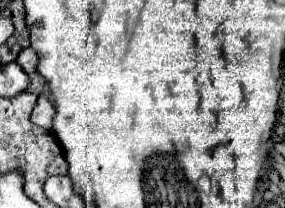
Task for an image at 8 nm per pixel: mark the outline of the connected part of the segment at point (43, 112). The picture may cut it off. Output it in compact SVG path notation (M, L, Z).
M39 97L33 113L31 113L31 121L45 127L45 129L51 129L51 123L53 123L53 115L55 115L55 107L53 103L47 99L47 97Z

